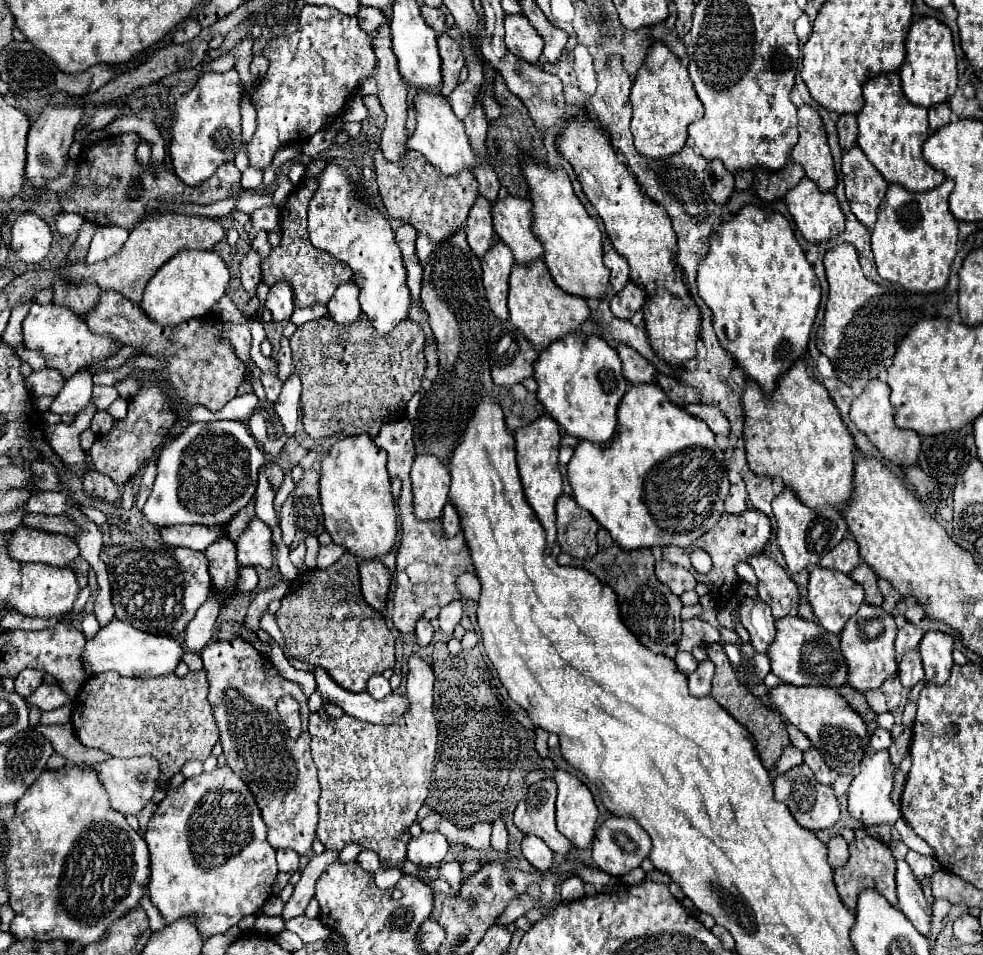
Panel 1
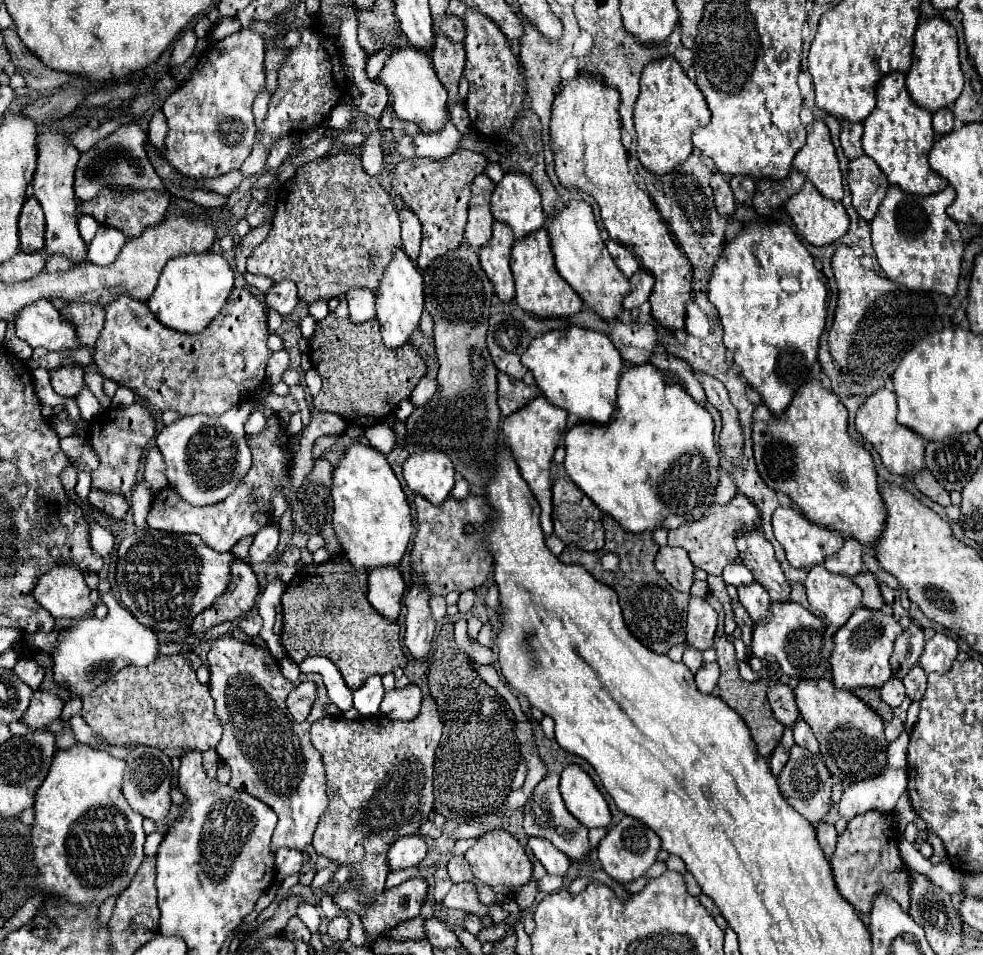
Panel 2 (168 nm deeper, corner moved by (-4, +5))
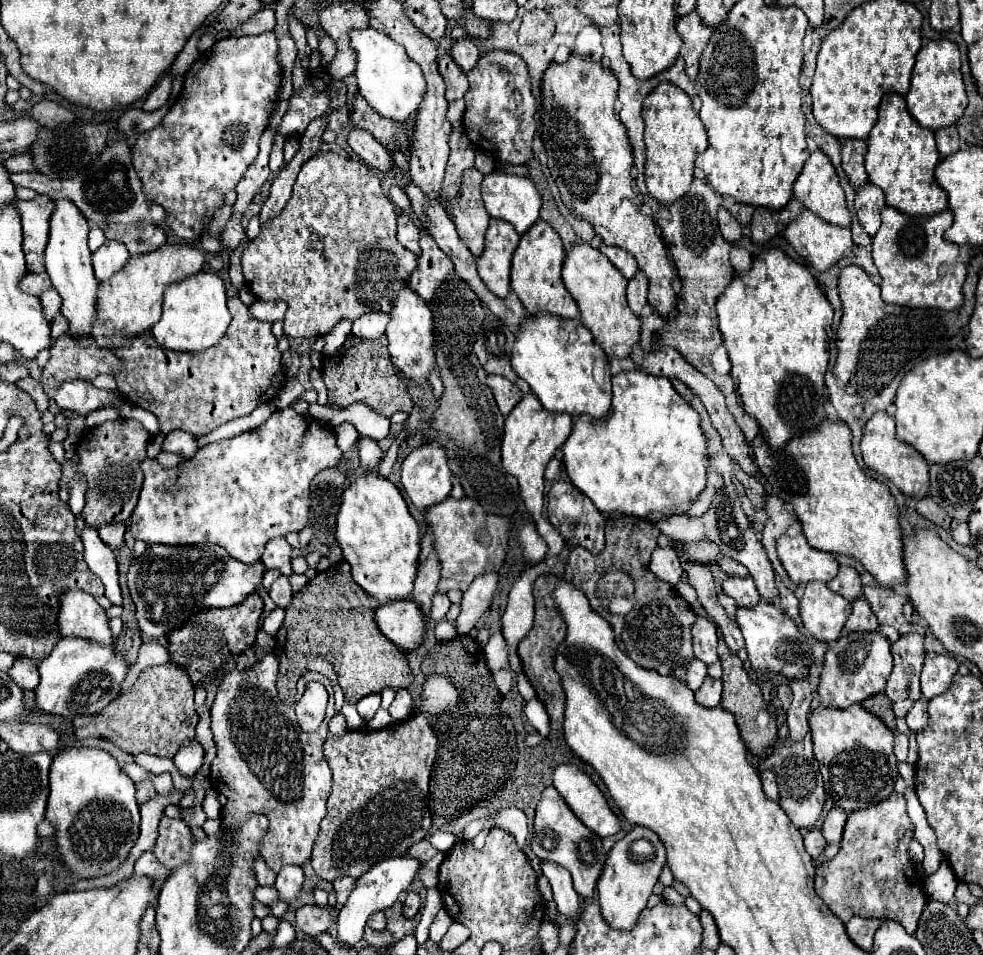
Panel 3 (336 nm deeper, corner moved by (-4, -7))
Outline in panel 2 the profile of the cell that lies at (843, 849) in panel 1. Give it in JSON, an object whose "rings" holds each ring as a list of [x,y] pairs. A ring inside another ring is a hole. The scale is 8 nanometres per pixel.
{"rings":[[[821,822],[821,824],[817,826],[817,840],[819,840],[819,844],[821,844],[825,856],[831,858],[833,852],[835,852],[835,844],[837,844],[837,832],[835,832],[835,826]]]}

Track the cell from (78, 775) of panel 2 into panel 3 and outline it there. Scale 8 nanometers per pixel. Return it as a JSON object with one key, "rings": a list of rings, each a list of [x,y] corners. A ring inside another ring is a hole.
{"rings":[[[65,748],[53,756],[49,770],[49,802],[45,818],[53,824],[55,840],[67,868],[79,878],[97,878],[113,872],[125,862],[139,836],[139,804],[135,800],[133,780],[119,768],[117,760],[101,748]]]}

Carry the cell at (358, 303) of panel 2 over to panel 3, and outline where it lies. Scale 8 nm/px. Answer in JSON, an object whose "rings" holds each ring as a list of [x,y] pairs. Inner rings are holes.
{"rings":[[[369,312],[363,314],[353,322],[353,336],[363,338],[363,340],[373,340],[385,334],[389,322],[389,314],[383,312]]]}

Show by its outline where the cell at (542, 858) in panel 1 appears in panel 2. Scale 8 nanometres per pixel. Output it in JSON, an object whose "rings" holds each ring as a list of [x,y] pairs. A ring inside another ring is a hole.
{"rings":[[[529,838],[529,848],[549,874],[557,874],[557,876],[567,874],[569,858],[555,846],[551,846],[551,842],[547,842],[545,838]]]}

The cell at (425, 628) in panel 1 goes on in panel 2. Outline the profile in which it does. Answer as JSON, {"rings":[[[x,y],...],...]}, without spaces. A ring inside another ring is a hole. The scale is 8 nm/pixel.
{"rings":[[[431,596],[431,600],[429,600],[429,608],[431,608],[433,620],[439,622],[439,620],[445,616],[445,598],[441,598],[441,596]]]}

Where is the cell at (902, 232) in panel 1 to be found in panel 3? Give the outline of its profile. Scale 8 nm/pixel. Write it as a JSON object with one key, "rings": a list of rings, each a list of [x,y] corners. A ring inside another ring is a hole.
{"rings":[[[885,206],[881,228],[873,236],[873,260],[883,278],[883,302],[907,308],[957,310],[963,306],[961,286],[965,282],[965,264],[959,260],[959,246],[945,242],[943,234],[953,224],[949,210],[935,216],[907,216]]]}

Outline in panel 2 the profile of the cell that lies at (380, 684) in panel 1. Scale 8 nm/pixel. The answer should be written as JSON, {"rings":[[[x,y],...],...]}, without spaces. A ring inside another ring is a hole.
{"rings":[[[371,676],[359,690],[353,692],[353,708],[361,716],[375,716],[379,710],[379,704],[383,700],[383,684],[381,676]]]}

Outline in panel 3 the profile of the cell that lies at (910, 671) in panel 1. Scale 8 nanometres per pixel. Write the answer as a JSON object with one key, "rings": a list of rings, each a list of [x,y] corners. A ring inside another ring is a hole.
{"rings":[[[917,700],[907,714],[907,726],[911,732],[919,732],[927,726],[927,700]]]}

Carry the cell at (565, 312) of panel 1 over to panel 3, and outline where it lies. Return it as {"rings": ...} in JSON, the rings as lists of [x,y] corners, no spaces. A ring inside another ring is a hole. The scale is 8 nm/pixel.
{"rings":[[[541,218],[537,220],[535,226],[531,226],[531,232],[521,234],[521,242],[513,254],[513,264],[511,264],[511,290],[519,296],[527,312],[541,310],[563,318],[579,318],[577,302],[569,294],[561,278],[565,256],[567,254],[559,234]]]}

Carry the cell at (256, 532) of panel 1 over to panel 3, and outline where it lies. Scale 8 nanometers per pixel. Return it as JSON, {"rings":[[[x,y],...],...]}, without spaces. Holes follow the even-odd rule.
{"rings":[[[275,538],[265,546],[265,568],[267,570],[279,570],[281,574],[289,576],[291,570],[291,552],[293,548],[287,544],[285,538]]]}

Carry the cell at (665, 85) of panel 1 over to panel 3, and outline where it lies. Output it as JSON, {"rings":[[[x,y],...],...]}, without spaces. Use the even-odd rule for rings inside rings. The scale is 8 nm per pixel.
{"rings":[[[663,82],[659,84],[643,102],[645,120],[645,144],[647,144],[647,164],[645,182],[651,198],[661,204],[671,204],[687,194],[693,180],[693,162],[697,154],[707,148],[707,134],[699,114],[693,110],[691,98],[677,86]]]}

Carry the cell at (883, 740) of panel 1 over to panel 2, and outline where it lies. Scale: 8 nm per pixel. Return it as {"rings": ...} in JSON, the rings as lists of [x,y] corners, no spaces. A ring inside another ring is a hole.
{"rings":[[[903,732],[897,740],[889,742],[889,746],[887,746],[889,766],[897,766],[897,768],[907,766],[907,744],[909,744],[909,734],[907,732]]]}

